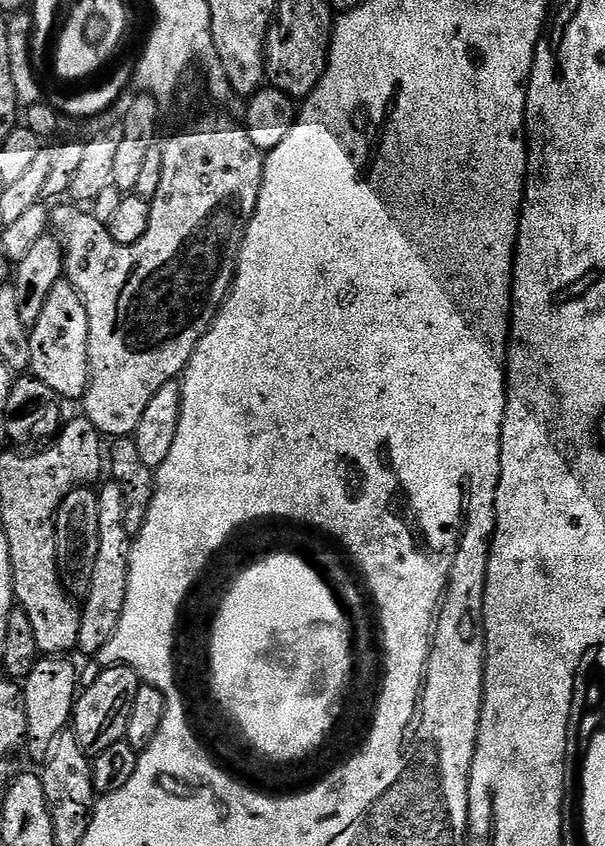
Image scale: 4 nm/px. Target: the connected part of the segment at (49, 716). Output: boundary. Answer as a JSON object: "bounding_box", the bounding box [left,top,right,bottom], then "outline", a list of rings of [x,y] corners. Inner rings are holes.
{"bounding_box":[22,658,78,762],"outline":[[[40,658],[29,676],[22,680],[28,723],[26,748],[27,751],[32,751],[32,756],[37,762],[45,759],[46,753],[59,741],[73,719],[78,689],[76,690],[76,668],[68,660],[70,659]]]}

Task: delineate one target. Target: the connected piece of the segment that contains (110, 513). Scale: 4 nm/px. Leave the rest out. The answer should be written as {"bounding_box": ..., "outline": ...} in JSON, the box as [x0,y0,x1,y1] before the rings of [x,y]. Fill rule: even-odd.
{"bounding_box":[76,482,133,658],"outline":[[[108,482],[104,489],[99,489],[98,495],[98,562],[94,562],[94,582],[90,582],[90,590],[82,604],[76,643],[79,651],[84,651],[92,658],[99,657],[102,646],[106,646],[110,638],[114,638],[114,630],[118,630],[126,602],[133,542],[133,537],[128,536],[124,525],[127,506],[124,504],[122,486]]]}

